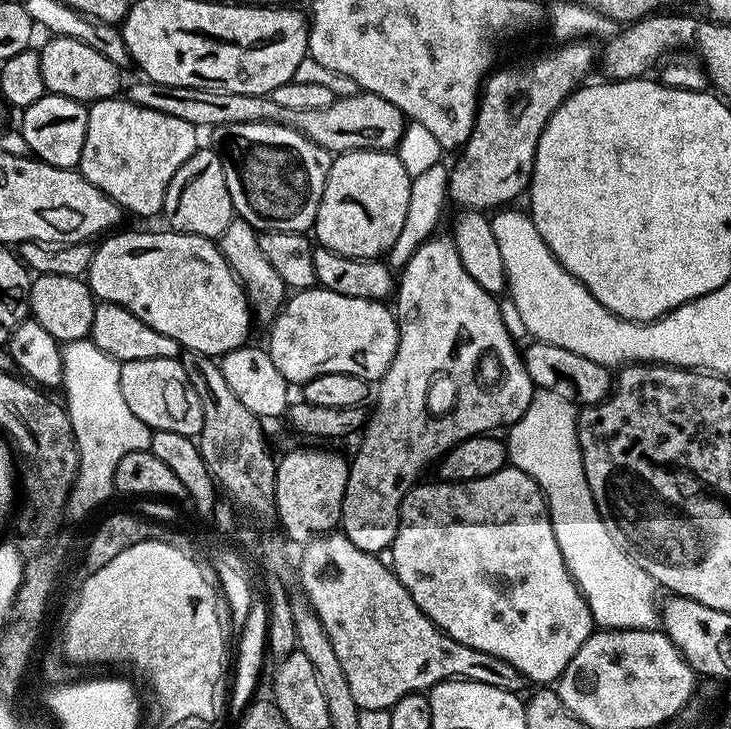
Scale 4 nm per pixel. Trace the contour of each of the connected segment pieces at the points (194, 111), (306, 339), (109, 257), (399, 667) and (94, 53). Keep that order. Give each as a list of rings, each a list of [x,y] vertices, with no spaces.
[[[145,79],[142,82],[134,83],[128,90],[126,90],[126,98],[132,104],[140,105],[144,109],[158,110],[162,114],[170,114],[170,118],[182,118],[182,122],[190,122],[199,126],[201,129],[208,130],[218,124],[237,124],[238,122],[262,122],[265,120],[268,124],[284,124],[288,128],[293,128],[302,133],[306,138],[310,138],[310,142],[314,142],[320,148],[328,149],[329,153],[339,154],[342,152],[361,152],[362,150],[374,150],[375,152],[391,152],[397,147],[400,139],[403,137],[404,129],[406,127],[406,117],[404,113],[398,110],[398,106],[394,106],[390,102],[386,102],[386,98],[375,96],[373,92],[365,92],[357,90],[352,96],[341,96],[335,100],[330,106],[326,106],[326,110],[286,110],[286,106],[278,106],[278,102],[274,102],[268,96],[255,96],[254,94],[226,94],[225,92],[215,92],[214,90],[206,90],[205,88],[187,88],[186,86],[166,86],[165,84],[156,84],[154,81]]]
[[[319,286],[305,288],[289,295],[285,299],[284,307],[281,308],[275,320],[272,321],[270,331],[272,333],[269,334],[268,341],[266,341],[268,353],[270,358],[274,358],[274,366],[278,366],[278,371],[282,374],[282,378],[286,378],[289,385],[292,386],[302,386],[322,374],[354,374],[358,378],[369,382],[379,382],[386,374],[386,370],[390,370],[390,362],[394,362],[394,354],[398,350],[398,338],[400,337],[400,325],[397,321],[396,313],[387,303],[378,300],[367,300],[366,298],[346,298],[346,294],[334,294],[334,290],[326,290]]]
[[[117,231],[101,239],[95,245],[86,273],[93,297],[105,304],[122,306],[134,318],[154,326],[158,334],[174,338],[181,349],[190,352],[219,358],[230,350],[245,347],[249,343],[248,331],[254,325],[252,309],[217,241],[163,231]]]
[[[336,530],[331,534],[320,534],[303,545],[300,556],[300,568],[298,567],[299,589],[304,593],[305,598],[309,602],[309,606],[316,612],[321,620],[322,626],[325,628],[326,634],[329,636],[330,642],[333,643],[334,653],[338,656],[338,661],[342,664],[342,671],[346,674],[346,680],[350,684],[350,691],[354,696],[354,702],[357,703],[359,709],[365,713],[380,712],[383,710],[391,710],[399,700],[406,698],[406,694],[411,692],[427,693],[436,684],[441,684],[443,680],[473,680],[474,682],[486,682],[486,686],[498,686],[498,690],[506,690],[517,694],[523,693],[526,687],[524,676],[518,670],[514,670],[514,666],[510,666],[510,662],[502,662],[502,658],[494,658],[494,654],[486,654],[482,650],[474,650],[470,646],[466,646],[462,642],[458,642],[454,638],[450,638],[441,628],[436,625],[433,620],[428,617],[416,605],[414,598],[406,590],[406,586],[402,586],[402,582],[396,577],[391,567],[383,565],[379,561],[376,554],[367,552],[366,550],[358,550],[358,546],[354,546],[354,542],[350,542],[350,538],[346,538],[343,531]]]
[[[54,36],[45,41],[44,48],[39,49],[39,54],[44,87],[51,95],[74,98],[88,106],[98,100],[113,99],[119,93],[116,91],[120,88],[122,72],[114,62],[110,62],[110,58],[106,58],[106,54],[98,54],[98,50],[93,50],[74,38]]]

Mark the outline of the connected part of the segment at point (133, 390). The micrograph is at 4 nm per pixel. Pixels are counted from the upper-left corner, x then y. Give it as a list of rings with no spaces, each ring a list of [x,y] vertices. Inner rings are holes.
[[[146,358],[121,364],[120,385],[126,406],[134,410],[146,427],[158,432],[174,430],[174,434],[199,437],[204,401],[198,398],[194,386],[190,386],[190,378],[186,378],[186,370],[179,359]]]

